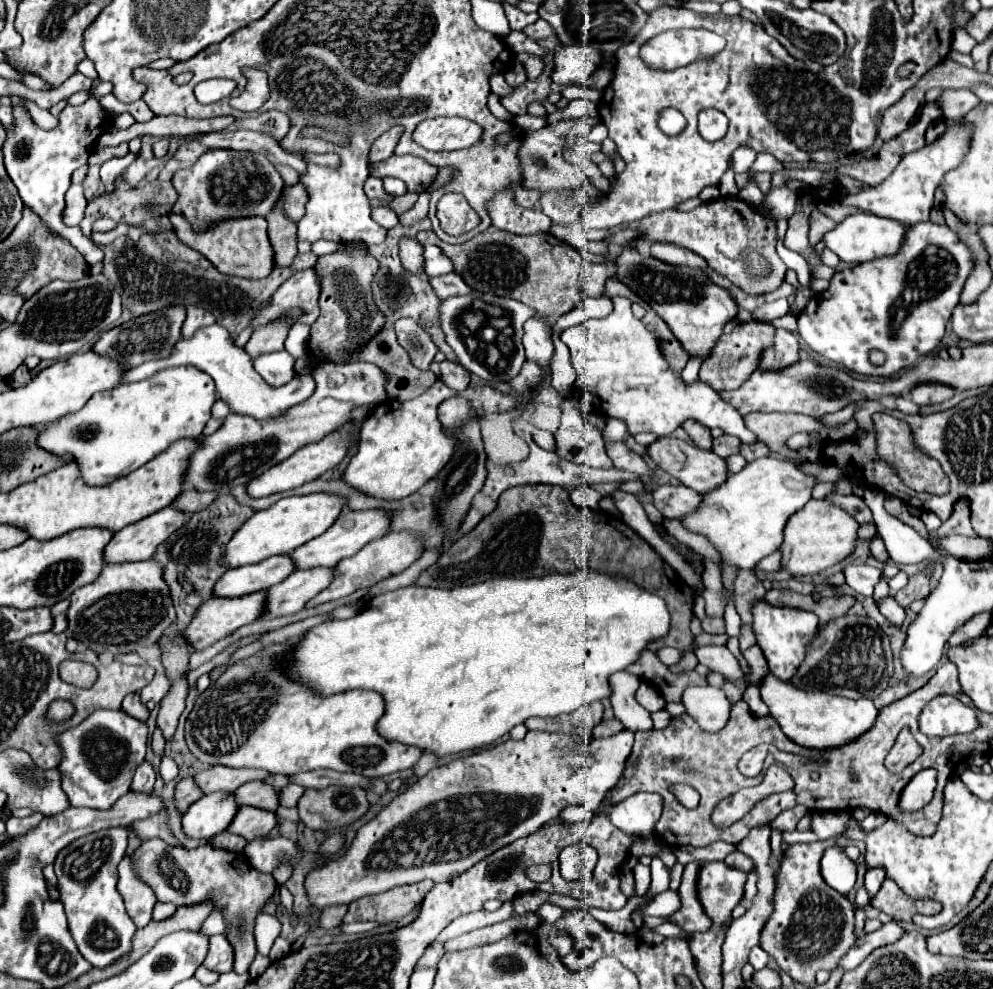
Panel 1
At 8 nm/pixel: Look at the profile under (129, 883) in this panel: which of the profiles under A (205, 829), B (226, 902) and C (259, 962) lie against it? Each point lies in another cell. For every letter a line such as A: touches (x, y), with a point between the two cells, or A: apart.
A: apart
B: touches (140, 875)
C: apart

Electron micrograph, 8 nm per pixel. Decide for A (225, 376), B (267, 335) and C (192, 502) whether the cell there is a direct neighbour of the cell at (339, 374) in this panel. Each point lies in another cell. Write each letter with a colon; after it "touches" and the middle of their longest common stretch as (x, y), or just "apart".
A: touches (285, 412)
B: apart
C: touches (200, 491)

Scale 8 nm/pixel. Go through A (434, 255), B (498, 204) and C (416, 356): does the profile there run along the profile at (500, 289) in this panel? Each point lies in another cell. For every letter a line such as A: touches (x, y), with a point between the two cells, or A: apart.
A: touches (443, 253)
B: touches (516, 233)
C: apart

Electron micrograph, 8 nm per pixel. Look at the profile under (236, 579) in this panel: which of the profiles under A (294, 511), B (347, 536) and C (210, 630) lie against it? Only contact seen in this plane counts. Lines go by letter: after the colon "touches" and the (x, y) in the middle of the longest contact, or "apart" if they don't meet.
A: touches (258, 561)
B: touches (292, 561)
C: touches (240, 596)

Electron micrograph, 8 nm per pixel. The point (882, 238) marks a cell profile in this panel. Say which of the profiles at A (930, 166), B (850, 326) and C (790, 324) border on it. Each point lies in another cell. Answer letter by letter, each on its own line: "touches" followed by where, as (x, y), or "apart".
A: touches (883, 216)
B: touches (883, 255)
C: apart

